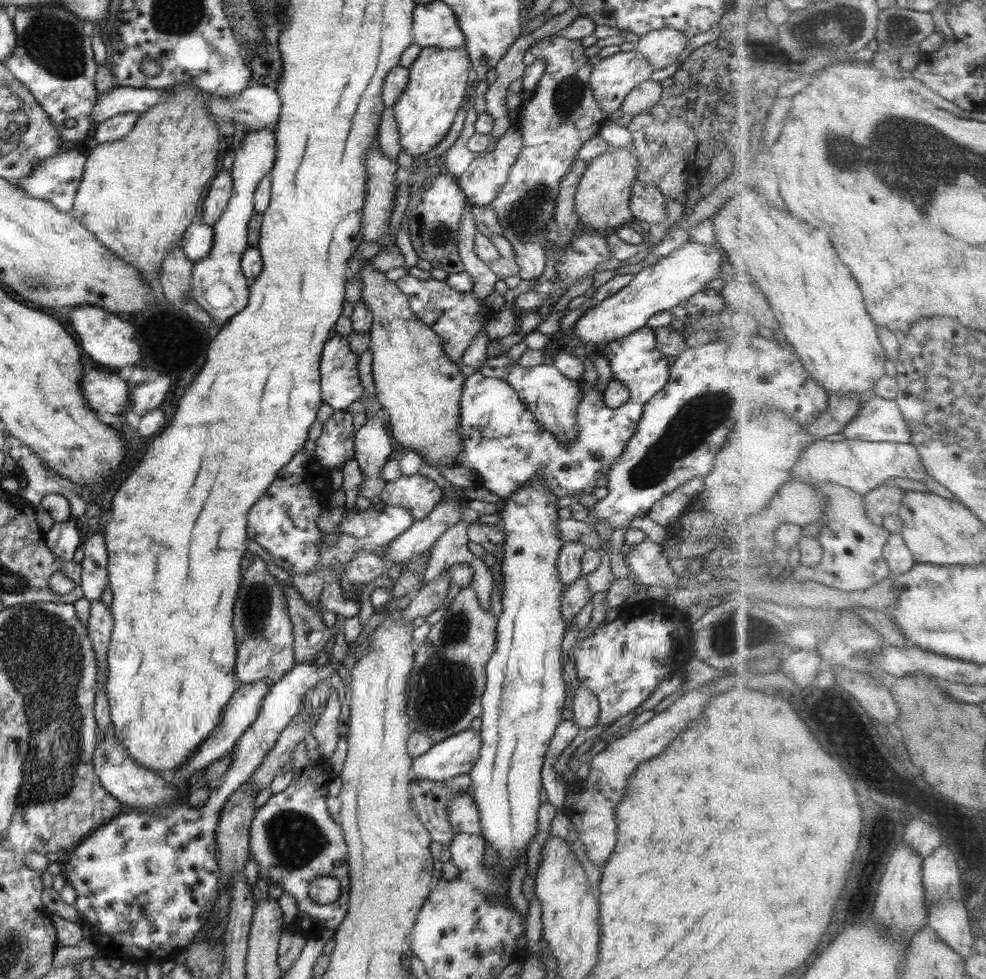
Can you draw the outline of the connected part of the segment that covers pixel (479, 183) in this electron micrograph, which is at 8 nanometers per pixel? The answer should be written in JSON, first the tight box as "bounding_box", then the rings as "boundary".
{"bounding_box":[459,124,524,206],"boundary":[[[512,124],[497,142],[493,150],[484,151],[482,156],[476,157],[466,169],[466,172],[461,174],[459,178],[459,185],[466,193],[467,200],[476,206],[490,205],[509,181],[510,169],[517,161],[518,155],[524,146],[522,129],[519,129],[516,124]]]}

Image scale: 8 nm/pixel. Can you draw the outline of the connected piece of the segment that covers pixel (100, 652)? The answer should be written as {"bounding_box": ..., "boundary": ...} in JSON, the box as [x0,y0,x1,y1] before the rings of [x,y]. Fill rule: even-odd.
{"bounding_box":[87,600,113,686],"boundary":[[[101,600],[91,603],[88,618],[87,633],[91,645],[96,653],[97,662],[97,686],[101,686],[107,680],[107,652],[113,631],[113,616],[111,609],[106,607]]]}

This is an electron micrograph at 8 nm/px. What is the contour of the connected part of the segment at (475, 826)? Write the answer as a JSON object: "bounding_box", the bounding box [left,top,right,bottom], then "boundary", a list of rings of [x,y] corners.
{"bounding_box":[448,792,482,837],"boundary":[[[468,792],[452,797],[448,813],[453,836],[456,836],[456,834],[478,834],[482,837],[480,815],[474,799],[470,797]]]}

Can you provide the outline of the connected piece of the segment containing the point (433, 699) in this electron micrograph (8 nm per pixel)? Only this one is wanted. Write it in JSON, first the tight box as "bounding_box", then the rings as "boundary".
{"bounding_box":[407,584,497,743],"boundary":[[[473,584],[466,587],[461,588],[458,595],[452,600],[448,609],[446,609],[444,616],[440,619],[439,622],[431,626],[431,631],[427,636],[427,640],[422,645],[416,645],[415,651],[415,661],[414,666],[412,667],[412,672],[410,673],[409,678],[409,691],[407,692],[407,711],[413,720],[413,724],[415,726],[414,731],[422,731],[427,732],[428,736],[431,736],[431,739],[437,743],[457,732],[462,732],[470,728],[470,723],[474,718],[479,717],[482,712],[481,707],[481,698],[485,689],[485,670],[486,663],[490,660],[492,653],[495,651],[495,634],[496,634],[496,625],[497,618],[494,617],[494,614],[490,613],[488,609],[481,607],[480,601],[478,600],[476,591],[473,589]]]}

